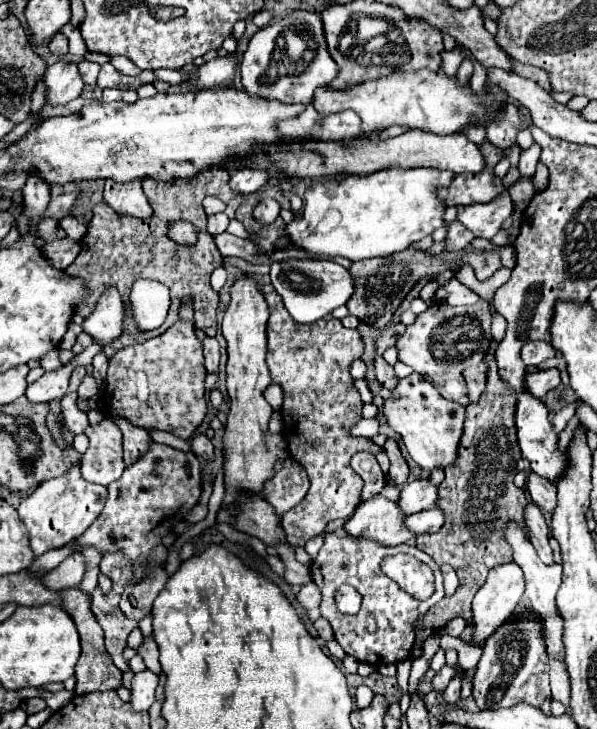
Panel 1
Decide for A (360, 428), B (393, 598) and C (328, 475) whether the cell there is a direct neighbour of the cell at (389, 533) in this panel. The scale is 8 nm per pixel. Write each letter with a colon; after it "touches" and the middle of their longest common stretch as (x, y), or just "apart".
A: apart
B: touches (373, 540)
C: touches (355, 508)

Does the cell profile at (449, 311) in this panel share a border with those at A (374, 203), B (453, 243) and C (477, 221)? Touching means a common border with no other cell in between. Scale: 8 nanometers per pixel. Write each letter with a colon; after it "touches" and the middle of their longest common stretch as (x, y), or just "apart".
A: apart
B: apart
C: apart

